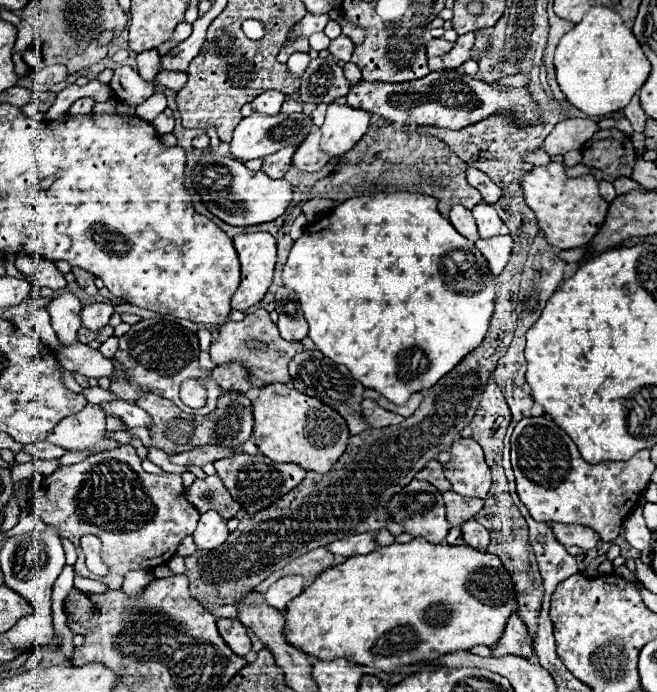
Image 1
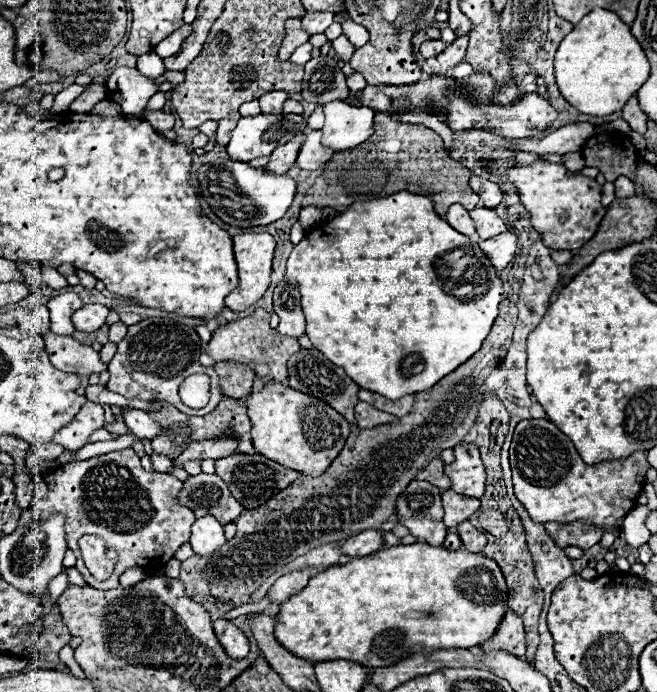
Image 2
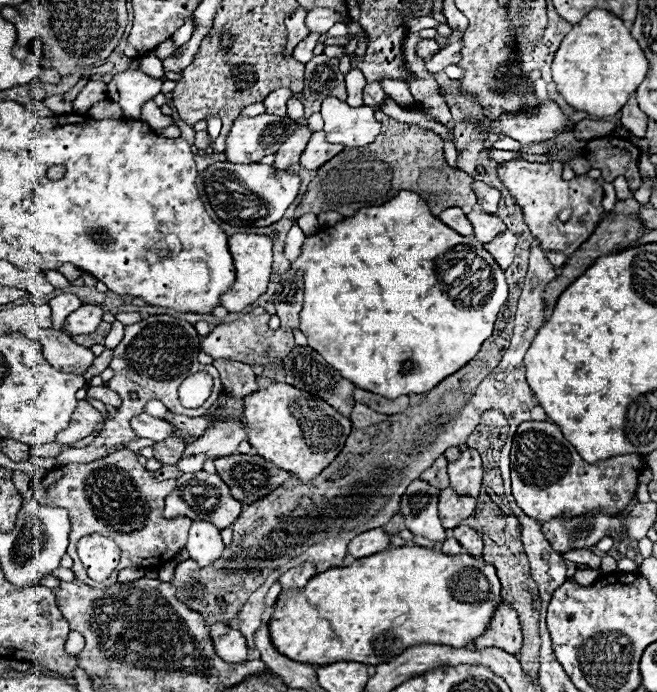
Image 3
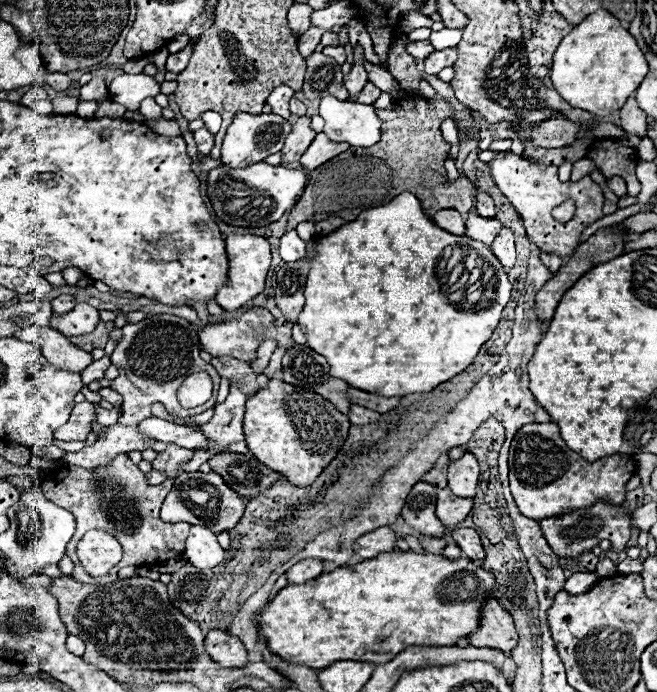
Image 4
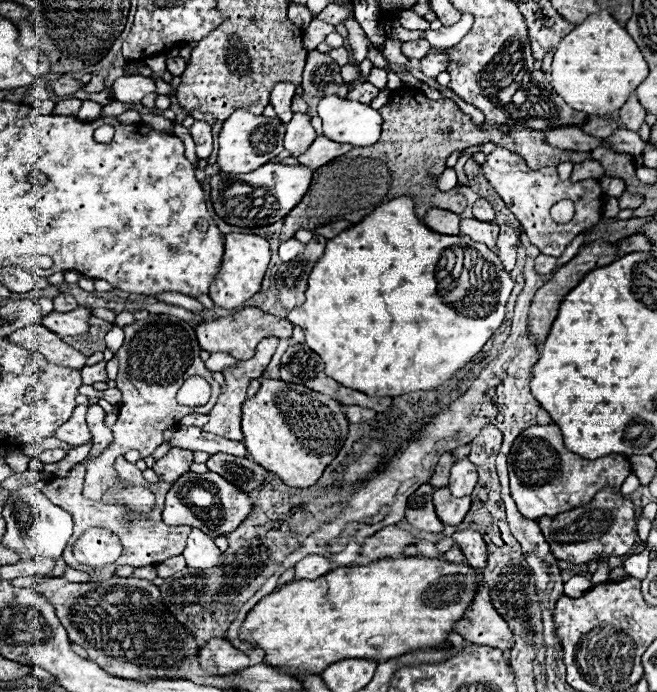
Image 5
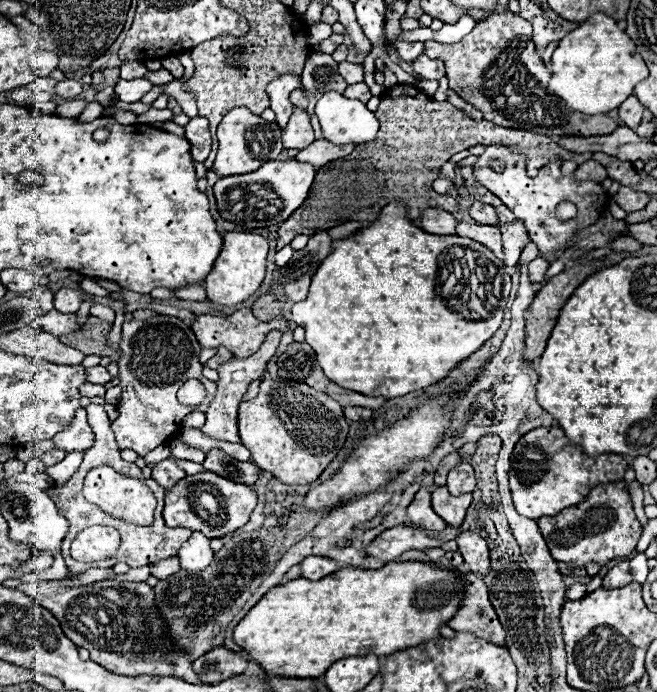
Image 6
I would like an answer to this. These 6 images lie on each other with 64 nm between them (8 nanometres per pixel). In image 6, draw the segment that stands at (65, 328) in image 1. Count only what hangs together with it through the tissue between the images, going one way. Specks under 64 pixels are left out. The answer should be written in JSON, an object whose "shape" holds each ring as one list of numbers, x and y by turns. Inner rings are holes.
{"shape":[[60,288,54,292,54,308,62,314,74,314,78,312,80,304,84,302,82,290,72,290,72,288]]}

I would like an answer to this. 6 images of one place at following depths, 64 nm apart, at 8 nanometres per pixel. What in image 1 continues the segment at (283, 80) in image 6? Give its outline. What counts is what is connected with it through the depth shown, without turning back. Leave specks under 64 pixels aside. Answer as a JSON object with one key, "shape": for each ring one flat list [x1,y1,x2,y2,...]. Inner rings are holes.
{"shape":[[266,90,264,94,256,96,252,100,252,104,254,104,254,110,256,112,270,112,270,114,274,114,274,112,280,112,280,106,282,106,284,100,286,100,286,94,284,92]]}

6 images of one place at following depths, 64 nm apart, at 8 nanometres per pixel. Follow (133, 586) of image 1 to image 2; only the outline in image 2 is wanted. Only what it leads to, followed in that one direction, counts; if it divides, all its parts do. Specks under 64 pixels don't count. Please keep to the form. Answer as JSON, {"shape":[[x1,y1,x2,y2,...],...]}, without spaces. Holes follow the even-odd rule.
{"shape":[[128,568,122,576,120,576,120,586,126,586,130,588,132,584,138,584,140,580,148,578,148,574,142,570,142,568]]}

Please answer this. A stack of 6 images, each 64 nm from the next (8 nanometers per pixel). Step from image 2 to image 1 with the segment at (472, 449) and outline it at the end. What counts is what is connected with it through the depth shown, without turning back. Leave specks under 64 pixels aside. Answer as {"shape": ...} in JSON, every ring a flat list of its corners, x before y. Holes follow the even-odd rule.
{"shape":[[460,438,452,444,450,462,444,464,444,474,452,484,452,490,460,496,484,498,490,490,490,468,484,462,484,454,478,442]]}

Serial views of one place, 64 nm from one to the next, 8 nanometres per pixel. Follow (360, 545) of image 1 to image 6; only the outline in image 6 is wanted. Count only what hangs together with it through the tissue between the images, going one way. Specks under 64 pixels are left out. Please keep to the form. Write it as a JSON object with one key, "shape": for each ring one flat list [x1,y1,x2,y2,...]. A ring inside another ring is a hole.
{"shape":[[406,524,388,528,386,532,382,532,382,536,378,536,368,552,374,558,392,562,396,560,400,554,408,552,408,550,428,550,428,548,440,548,444,544,444,540,440,538,432,538,428,534,424,534,422,530,410,528]]}

